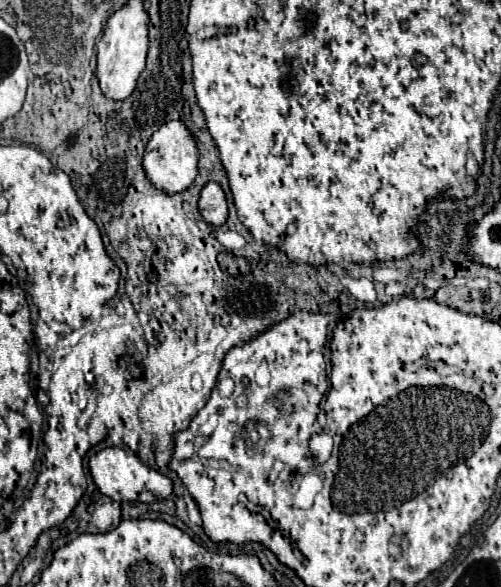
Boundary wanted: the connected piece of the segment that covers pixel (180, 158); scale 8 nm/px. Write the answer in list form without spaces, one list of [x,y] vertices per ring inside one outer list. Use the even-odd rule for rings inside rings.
[[[179,120],[163,124],[151,136],[143,154],[143,170],[147,174],[147,180],[165,194],[179,194],[193,184],[197,176],[197,146],[193,144],[189,130]]]

